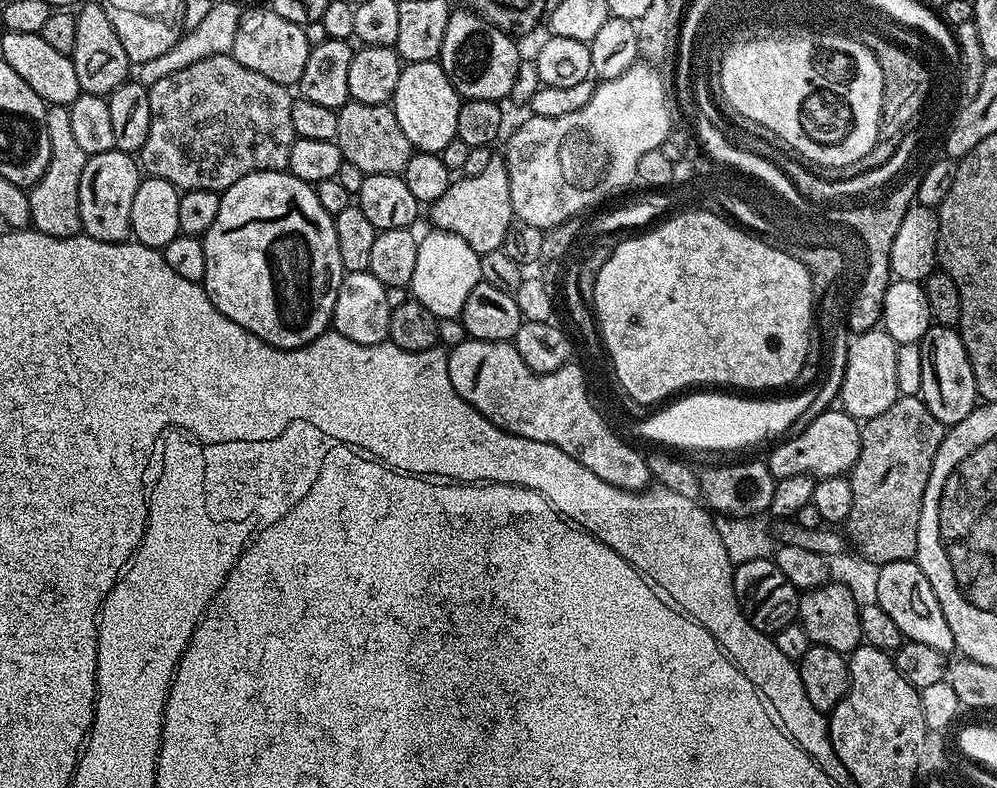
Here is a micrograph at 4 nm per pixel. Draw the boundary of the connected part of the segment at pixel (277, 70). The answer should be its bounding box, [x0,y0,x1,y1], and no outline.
[230,6,309,86]

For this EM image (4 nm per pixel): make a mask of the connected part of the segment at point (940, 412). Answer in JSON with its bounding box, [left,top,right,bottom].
[919,324,978,424]

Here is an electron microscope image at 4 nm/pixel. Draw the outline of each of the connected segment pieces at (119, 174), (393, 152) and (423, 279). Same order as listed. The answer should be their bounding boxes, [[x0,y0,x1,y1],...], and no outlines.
[[78,147,142,244],[335,100,414,174],[411,230,482,318]]

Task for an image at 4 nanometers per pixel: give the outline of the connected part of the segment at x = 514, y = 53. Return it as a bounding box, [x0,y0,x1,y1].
[438,11,522,101]

